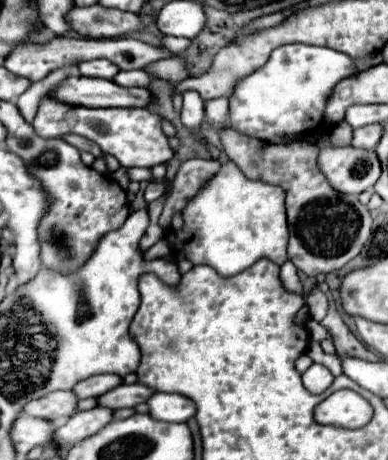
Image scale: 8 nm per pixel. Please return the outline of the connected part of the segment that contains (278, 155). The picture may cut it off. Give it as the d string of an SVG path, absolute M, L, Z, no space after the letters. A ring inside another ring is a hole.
M230 125L218 129L224 153L242 169L248 179L278 185L286 191L286 211L290 227L288 259L306 273L316 277L318 273L330 273L342 269L354 259L364 243L370 239L372 217L356 195L342 195L330 187L326 177L318 171L318 147L306 141L294 141L290 145L268 145L264 141L244 137Z

